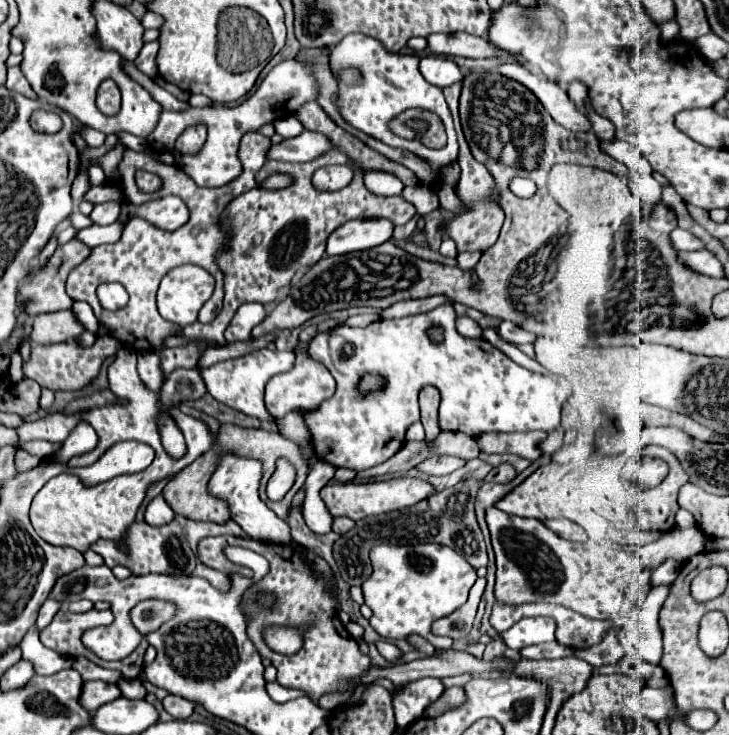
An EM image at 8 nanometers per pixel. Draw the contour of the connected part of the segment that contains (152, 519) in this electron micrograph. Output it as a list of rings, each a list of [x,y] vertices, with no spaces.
[[[157,496],[149,506],[147,506],[147,512],[145,512],[145,520],[153,526],[163,526],[163,524],[169,524],[177,514],[169,508],[169,504],[163,500],[163,496]]]

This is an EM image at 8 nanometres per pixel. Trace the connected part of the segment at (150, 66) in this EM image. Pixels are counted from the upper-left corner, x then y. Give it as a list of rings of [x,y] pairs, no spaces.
[[[149,42],[149,44],[145,44],[145,46],[141,48],[139,56],[135,58],[135,66],[137,66],[143,74],[147,74],[147,76],[151,76],[151,78],[157,76],[157,68],[155,68],[157,48],[159,48],[157,42]]]

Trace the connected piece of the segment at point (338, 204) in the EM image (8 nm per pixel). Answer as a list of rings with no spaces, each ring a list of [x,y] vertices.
[[[331,148],[331,152],[307,162],[307,164],[285,164],[285,162],[267,162],[263,168],[257,172],[255,180],[261,184],[267,180],[271,174],[283,172],[293,178],[293,182],[287,188],[279,190],[267,190],[267,188],[253,188],[249,192],[243,192],[231,204],[227,206],[227,226],[231,230],[231,240],[229,240],[229,250],[223,252],[217,260],[217,264],[225,272],[225,300],[223,308],[217,314],[217,318],[209,324],[189,324],[183,328],[183,336],[187,338],[209,338],[215,340],[217,344],[223,344],[223,332],[233,320],[237,308],[247,302],[259,302],[259,304],[269,304],[277,302],[279,290],[291,280],[305,272],[307,268],[315,266],[317,260],[325,252],[325,240],[327,236],[345,224],[347,220],[355,218],[387,218],[395,226],[407,224],[417,212],[413,204],[403,200],[401,196],[375,196],[371,194],[365,184],[363,184],[363,172],[355,172],[353,180],[349,186],[335,190],[335,192],[323,192],[317,190],[311,182],[313,172],[321,166],[331,166],[331,164],[347,164],[349,158],[337,150]]]

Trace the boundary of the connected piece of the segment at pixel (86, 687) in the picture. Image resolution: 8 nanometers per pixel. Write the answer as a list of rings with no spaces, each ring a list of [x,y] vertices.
[[[85,682],[83,684],[83,696],[79,696],[79,704],[87,708],[87,712],[95,712],[99,706],[119,698],[121,692],[115,684],[107,682]]]

